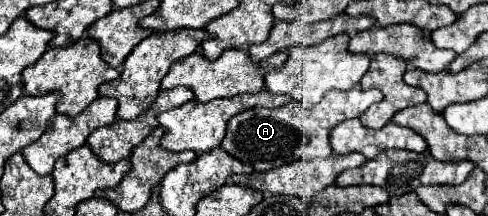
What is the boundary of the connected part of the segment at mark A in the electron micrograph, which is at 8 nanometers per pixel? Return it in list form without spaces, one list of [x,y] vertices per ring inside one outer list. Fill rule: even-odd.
[[[349,89],[349,91],[327,91],[317,105],[303,105],[289,101],[279,109],[247,109],[227,123],[227,135],[221,147],[241,163],[249,163],[255,171],[269,171],[273,167],[297,161],[329,157],[329,131],[341,121],[359,117],[367,107],[379,103],[383,95],[379,89]]]

